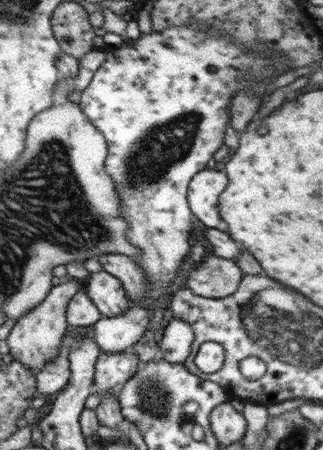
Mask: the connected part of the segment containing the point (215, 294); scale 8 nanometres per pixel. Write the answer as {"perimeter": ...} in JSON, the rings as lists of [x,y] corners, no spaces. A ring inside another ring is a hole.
{"perimeter":[[[212,254],[191,268],[186,277],[186,287],[195,295],[221,299],[237,291],[243,275],[234,260]]]}

